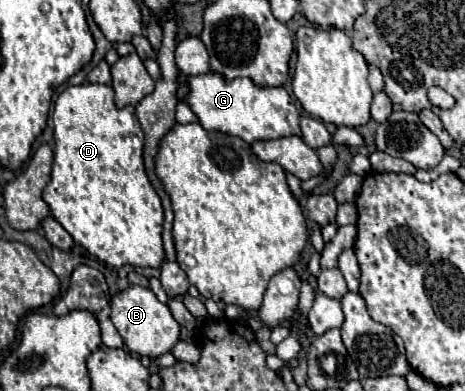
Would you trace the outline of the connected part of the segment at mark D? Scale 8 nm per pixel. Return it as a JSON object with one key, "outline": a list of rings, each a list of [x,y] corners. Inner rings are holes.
{"outline":[[[81,84],[81,86],[69,86],[67,90],[63,90],[54,103],[53,109],[53,129],[54,129],[54,157],[53,157],[53,174],[51,174],[51,182],[47,184],[45,192],[43,192],[43,200],[49,206],[51,216],[73,236],[75,244],[83,246],[89,254],[97,256],[101,262],[113,266],[113,268],[121,268],[121,266],[133,266],[133,268],[159,268],[165,260],[165,250],[163,250],[163,242],[161,242],[161,230],[163,230],[163,206],[161,200],[155,192],[155,188],[151,186],[147,174],[145,174],[145,166],[143,166],[143,130],[139,128],[139,120],[135,116],[135,108],[133,106],[125,106],[125,108],[115,108],[113,104],[113,88],[105,86],[105,84]]]}

